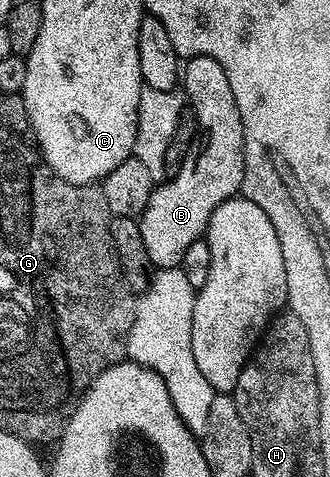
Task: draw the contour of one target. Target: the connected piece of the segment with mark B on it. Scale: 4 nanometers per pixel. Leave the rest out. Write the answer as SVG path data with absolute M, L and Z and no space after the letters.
M191 55L185 60L184 70L180 75L180 83L188 96L189 106L198 120L196 142L186 155L184 165L175 175L155 186L148 197L148 205L143 209L138 224L140 237L144 237L144 249L148 249L148 257L155 268L179 266L184 257L184 249L192 245L192 241L203 238L206 226L216 208L224 201L235 198L242 190L244 181L244 125L240 121L240 109L236 109L236 97L232 97L232 85L228 85L228 73L220 69L220 61L212 61L207 55Z

